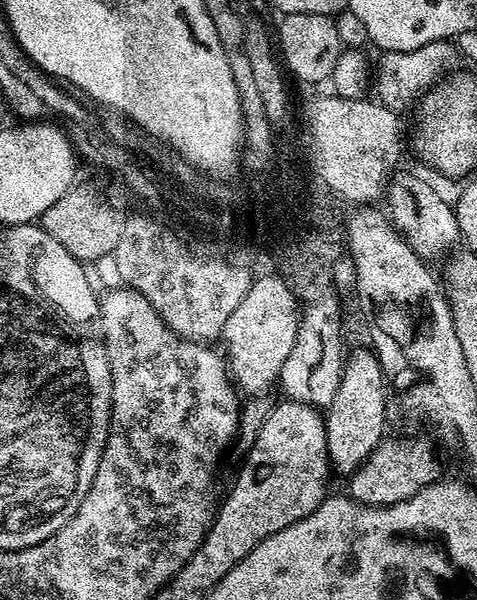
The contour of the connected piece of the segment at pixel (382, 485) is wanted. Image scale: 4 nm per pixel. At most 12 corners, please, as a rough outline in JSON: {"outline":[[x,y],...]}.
{"outline":[[388,439],[351,492],[393,505],[441,480],[430,442]]}

